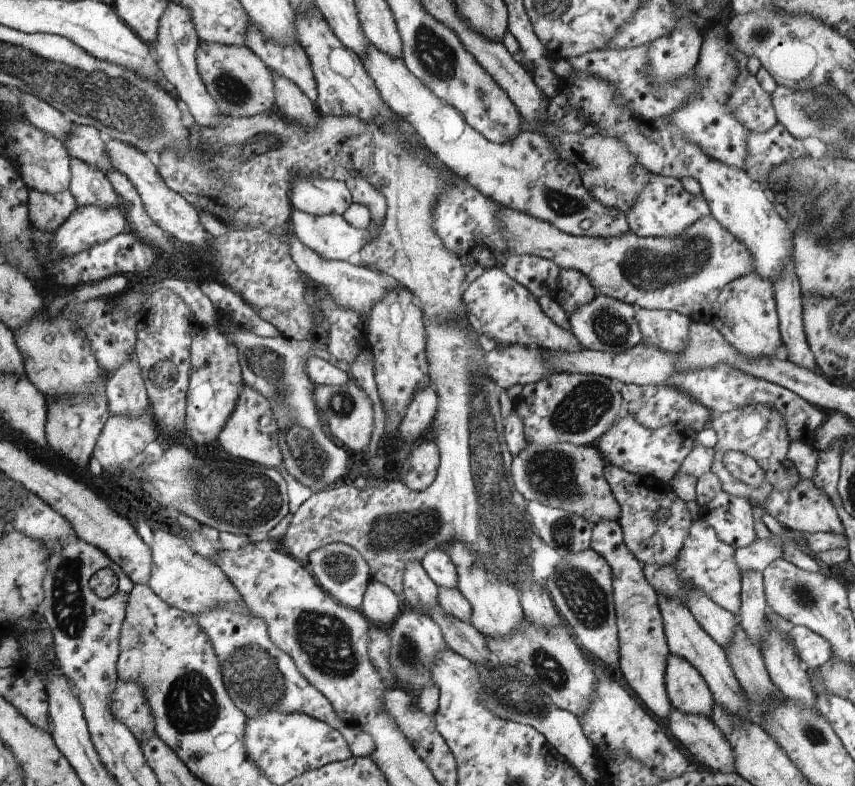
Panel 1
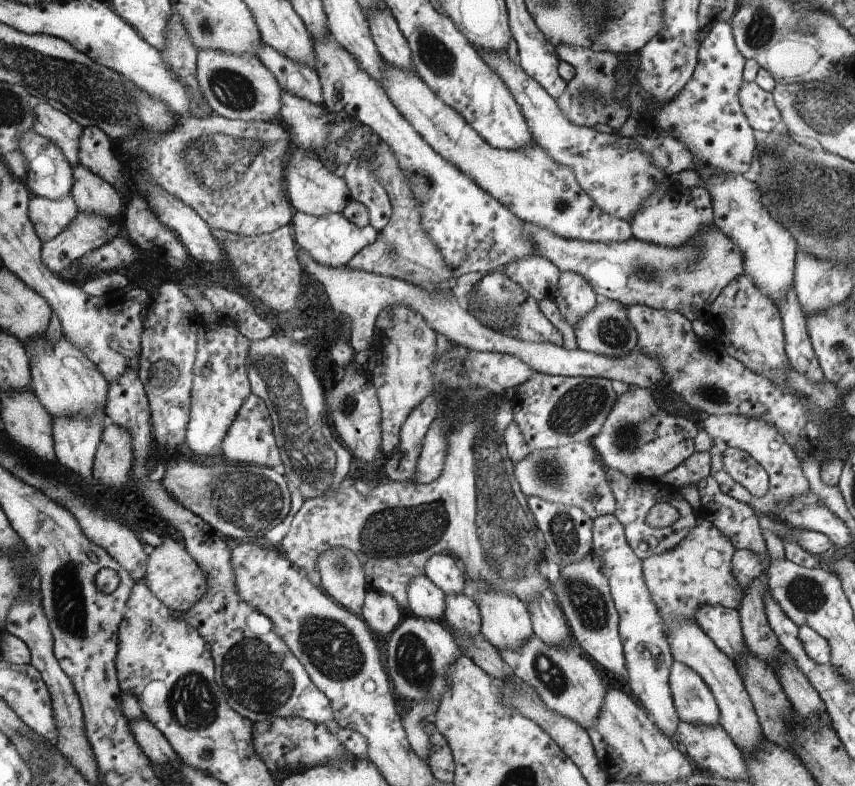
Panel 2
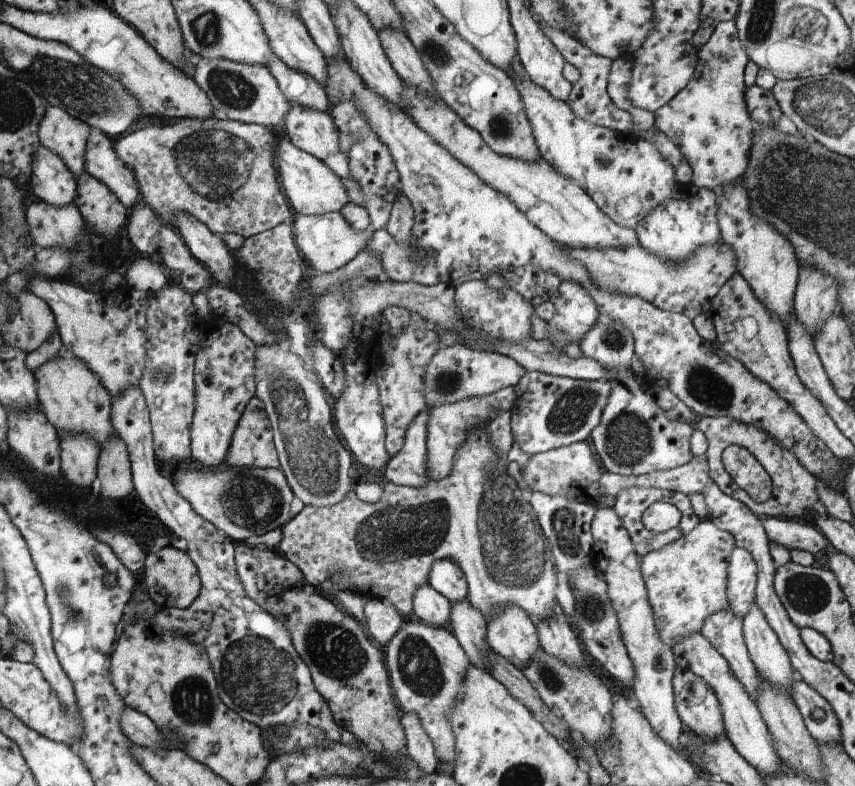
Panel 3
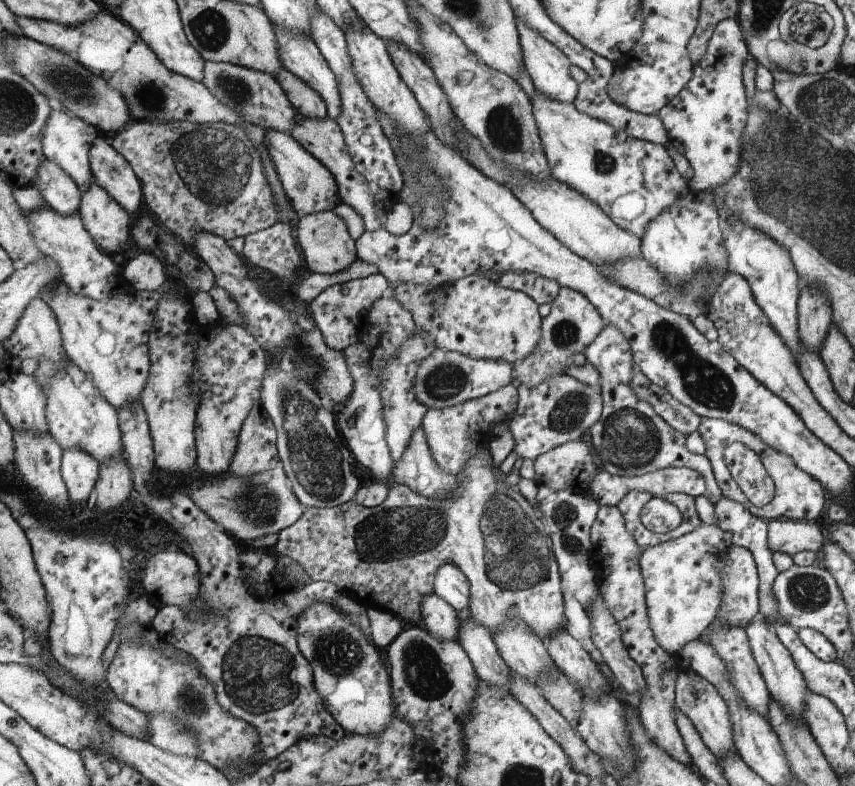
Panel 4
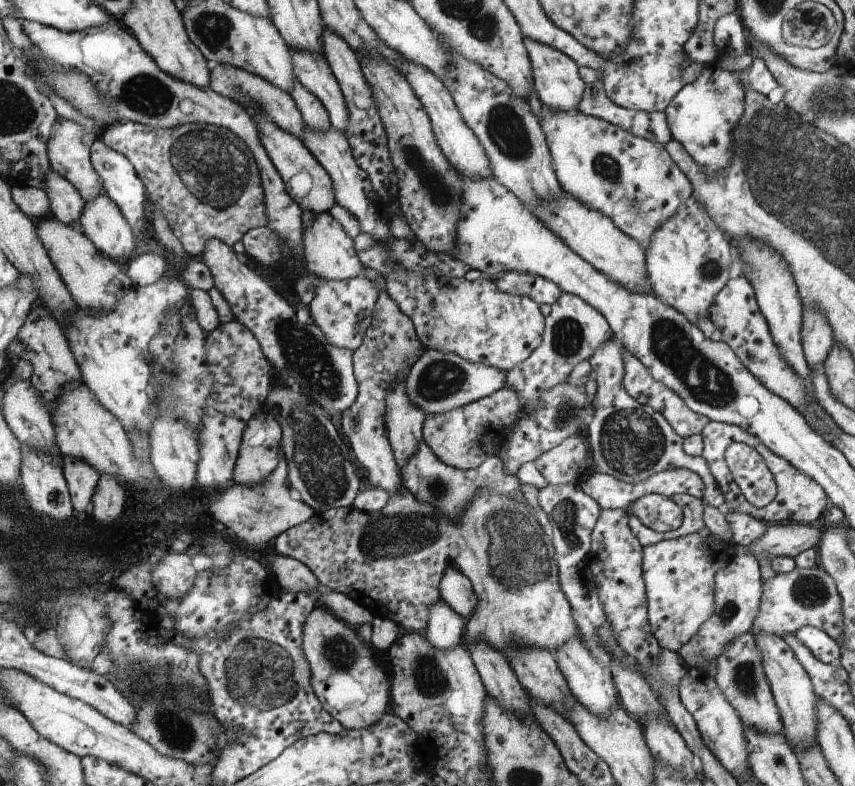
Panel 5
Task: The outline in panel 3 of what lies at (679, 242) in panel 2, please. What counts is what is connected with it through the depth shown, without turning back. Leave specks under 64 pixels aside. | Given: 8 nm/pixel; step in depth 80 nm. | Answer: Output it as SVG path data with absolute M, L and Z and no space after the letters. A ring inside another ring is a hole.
M678 184L679 188L658 206L652 214L648 214L635 228L639 245L656 256L675 263L685 263L693 256L694 251L702 245L714 246L720 240L721 230L716 224L716 200L714 191L707 188L693 189L691 185Z

